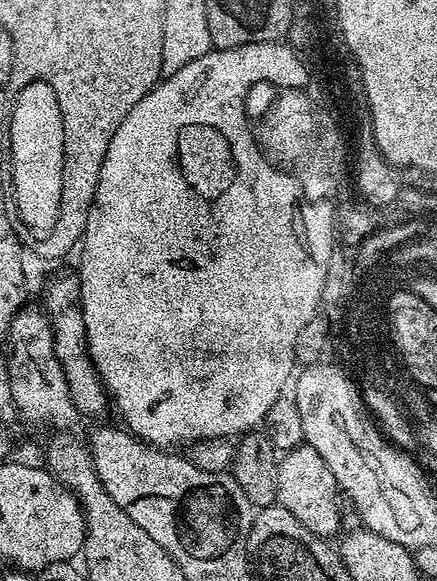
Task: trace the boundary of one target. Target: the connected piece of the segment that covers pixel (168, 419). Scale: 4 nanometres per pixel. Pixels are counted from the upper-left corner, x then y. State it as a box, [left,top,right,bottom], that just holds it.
[77,43,337,448]

